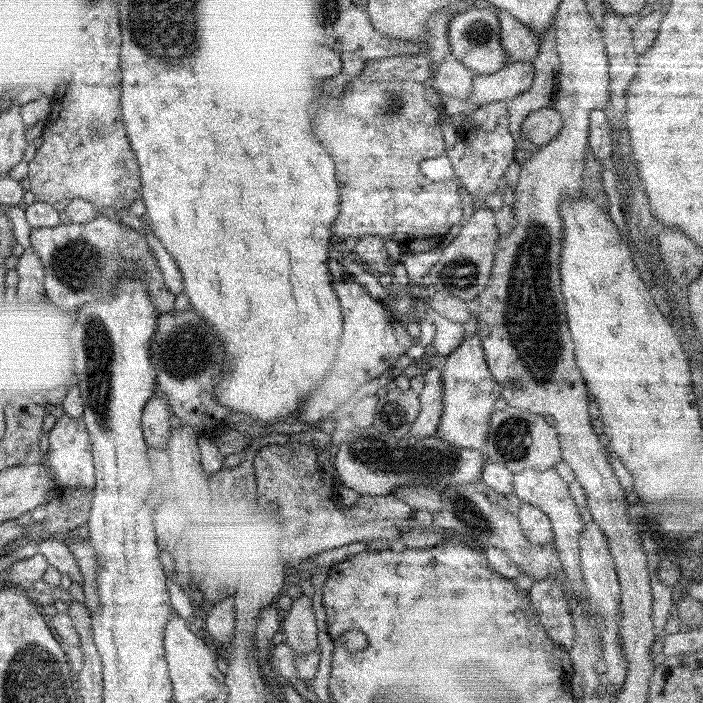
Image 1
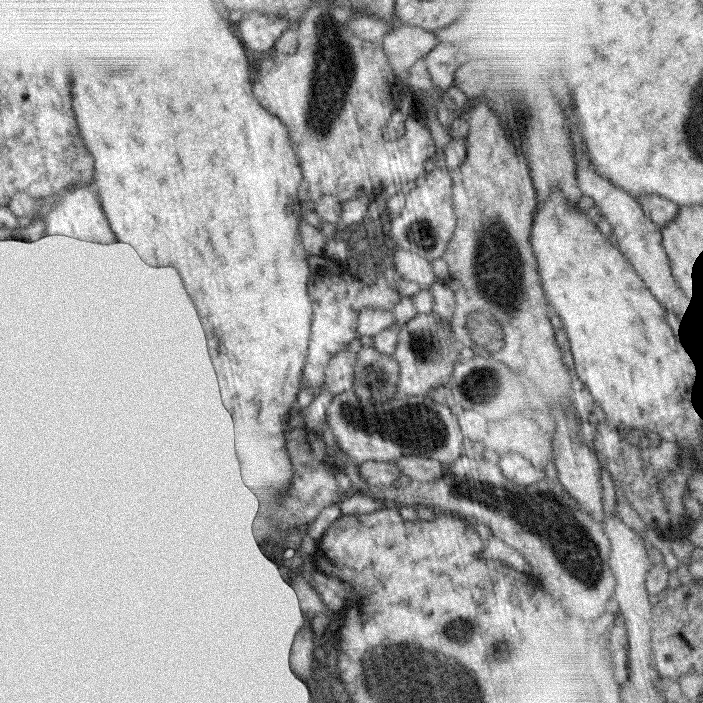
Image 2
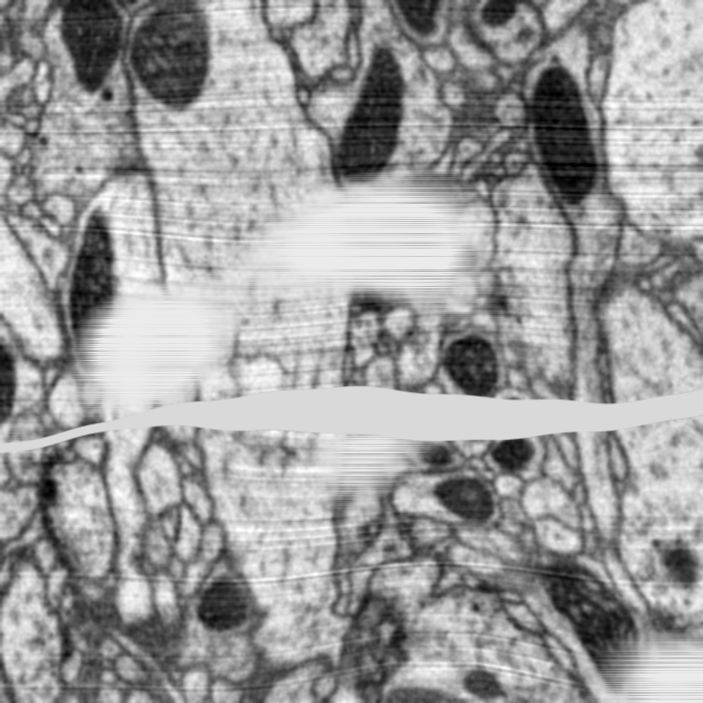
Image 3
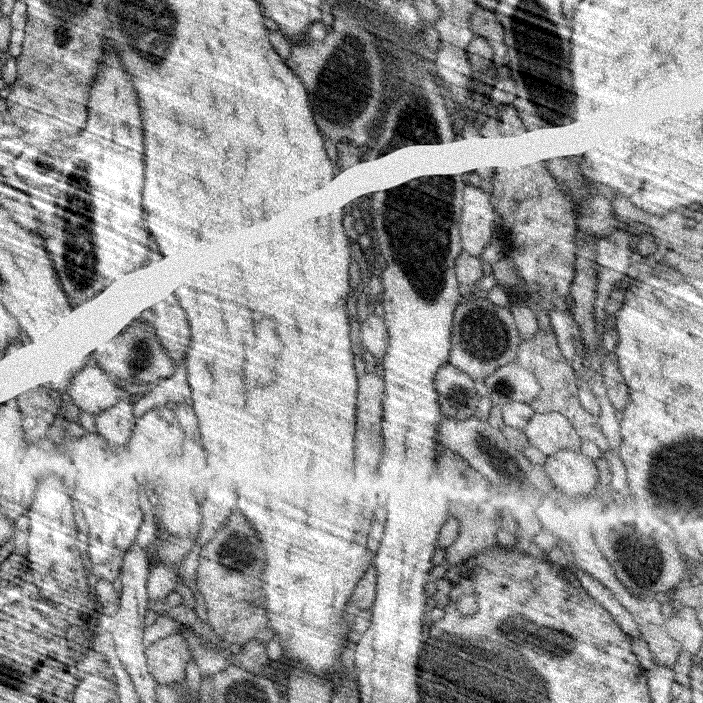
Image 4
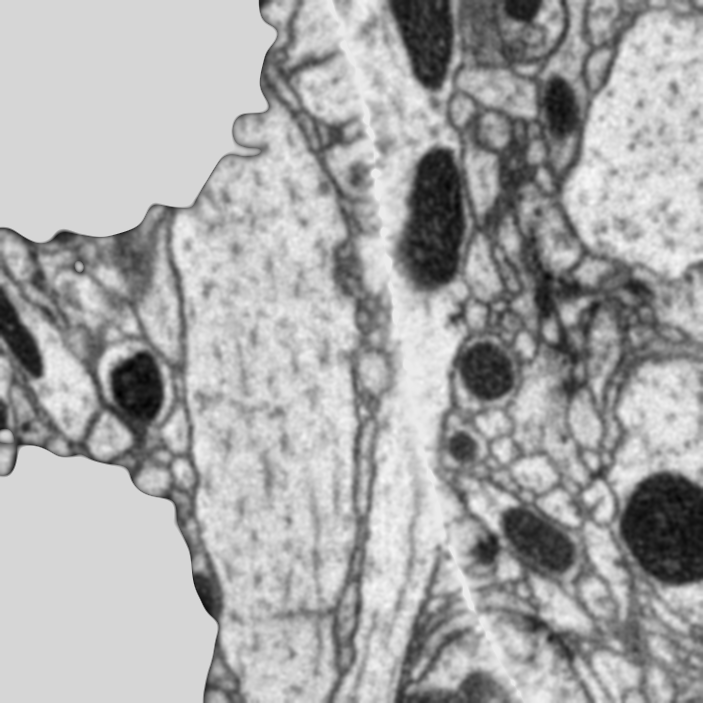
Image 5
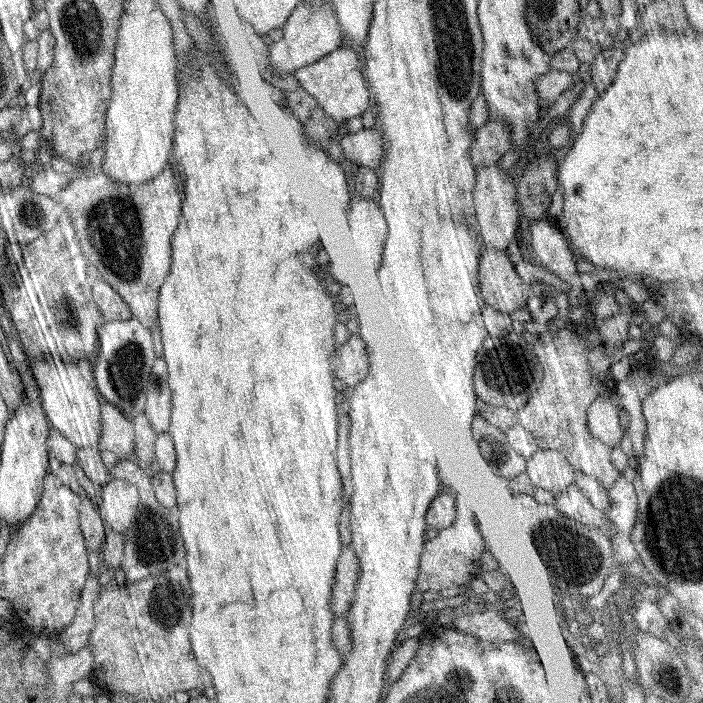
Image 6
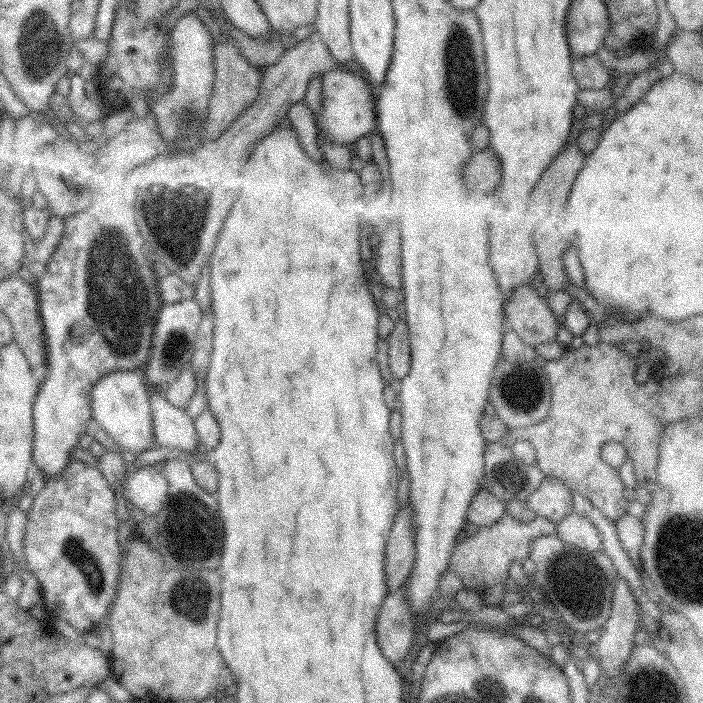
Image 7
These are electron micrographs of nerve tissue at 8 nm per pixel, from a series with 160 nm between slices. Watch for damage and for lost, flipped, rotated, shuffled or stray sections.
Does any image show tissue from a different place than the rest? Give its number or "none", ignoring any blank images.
none

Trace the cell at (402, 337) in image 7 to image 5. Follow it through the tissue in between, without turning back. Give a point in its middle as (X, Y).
(373, 370)

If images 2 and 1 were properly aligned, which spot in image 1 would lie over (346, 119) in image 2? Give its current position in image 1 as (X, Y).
(399, 153)

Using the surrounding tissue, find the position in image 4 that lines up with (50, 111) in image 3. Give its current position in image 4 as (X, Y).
(25, 65)

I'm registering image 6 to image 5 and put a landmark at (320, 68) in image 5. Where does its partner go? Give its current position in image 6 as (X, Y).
(331, 53)

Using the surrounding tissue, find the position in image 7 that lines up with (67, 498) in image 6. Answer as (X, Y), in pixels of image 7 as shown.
(97, 486)

